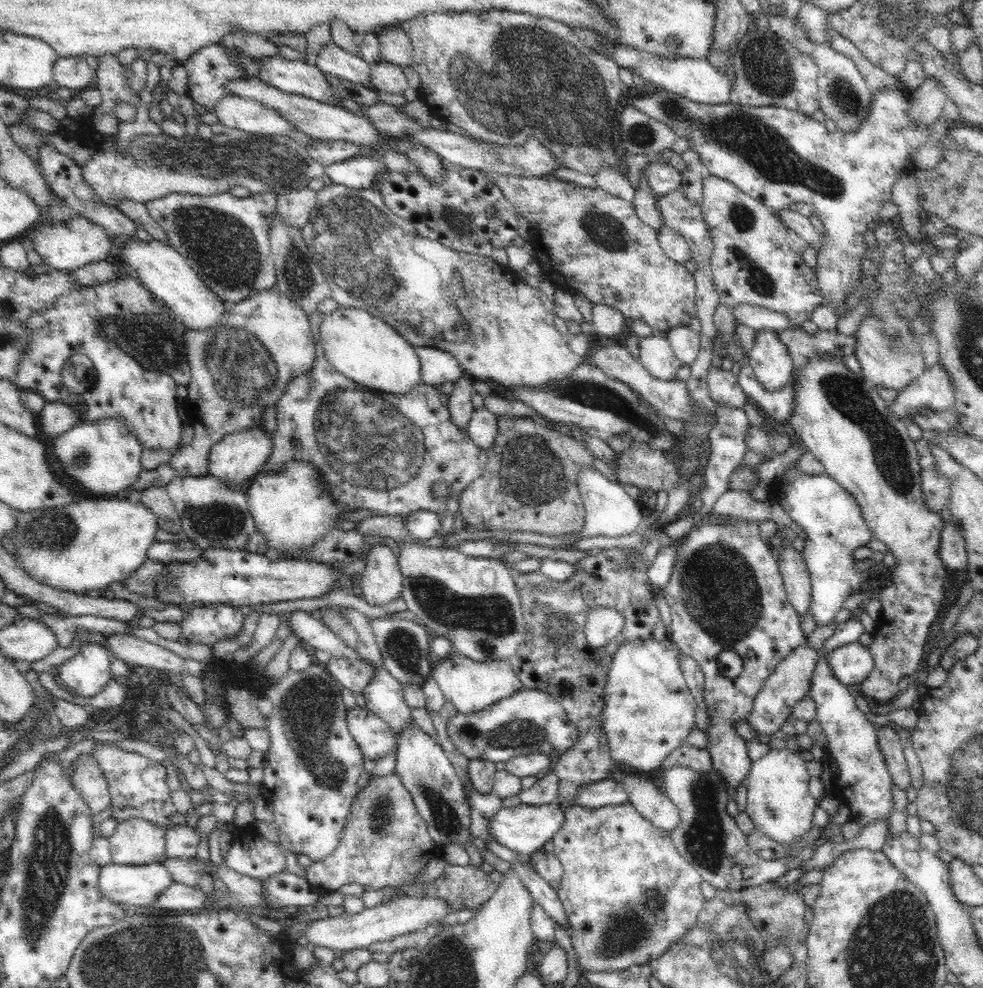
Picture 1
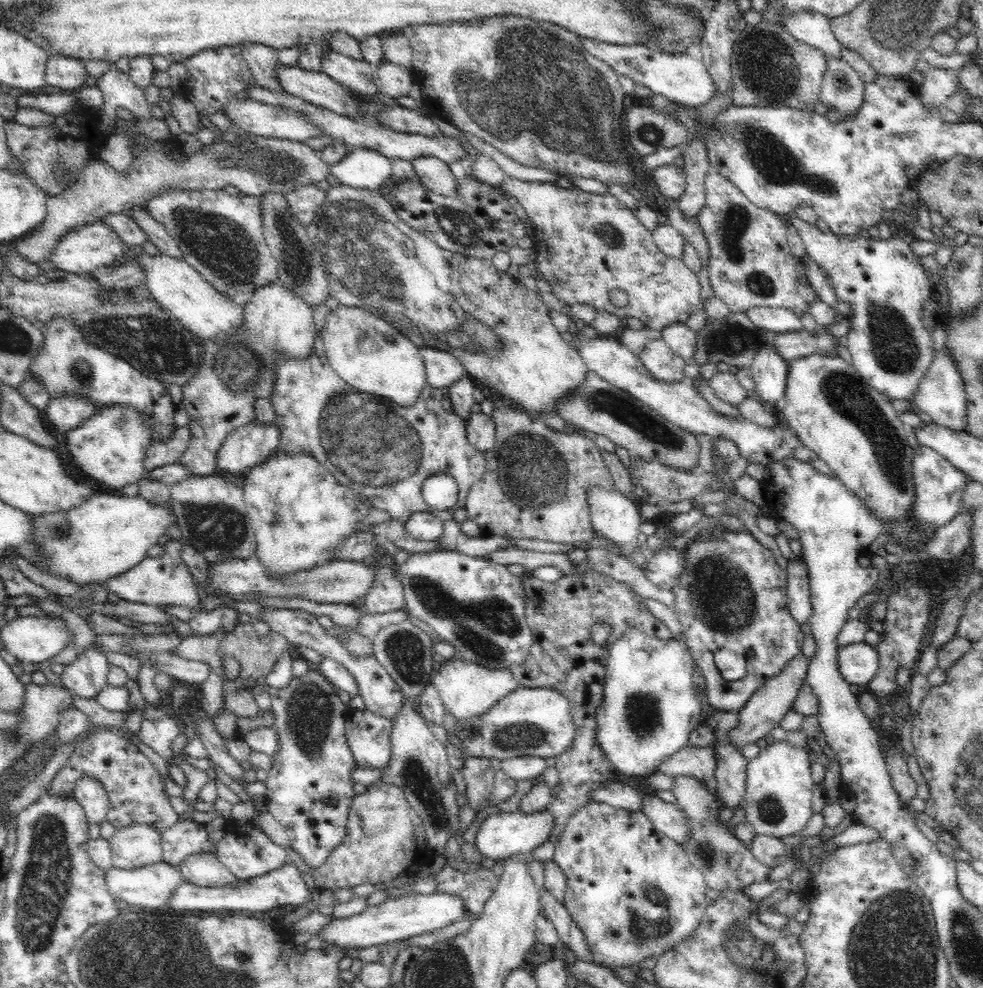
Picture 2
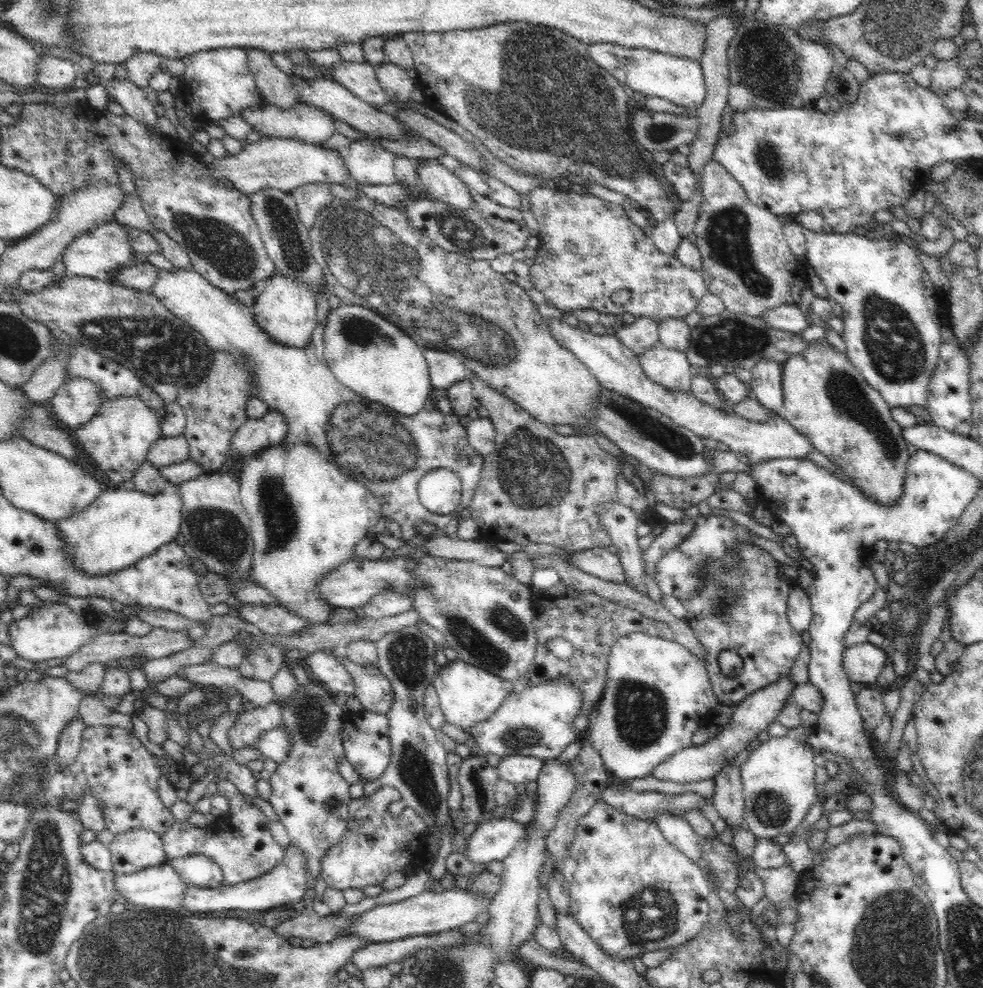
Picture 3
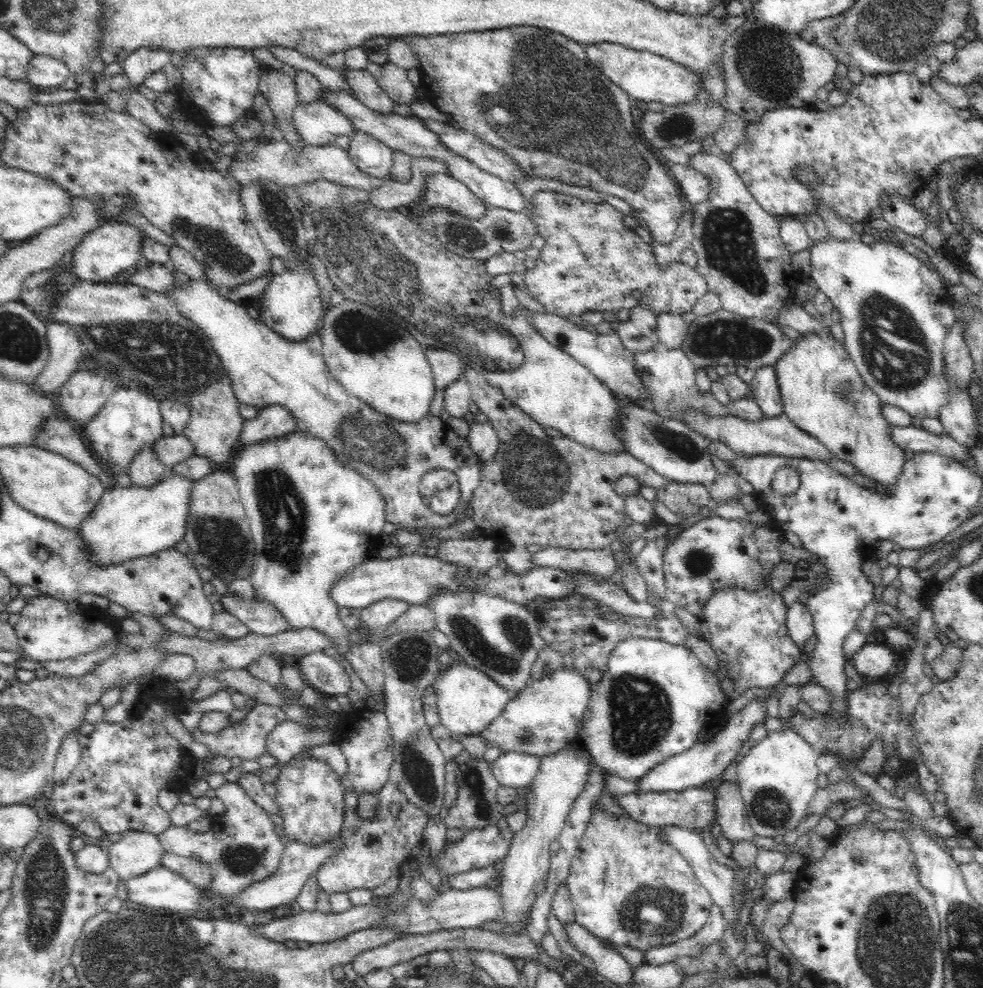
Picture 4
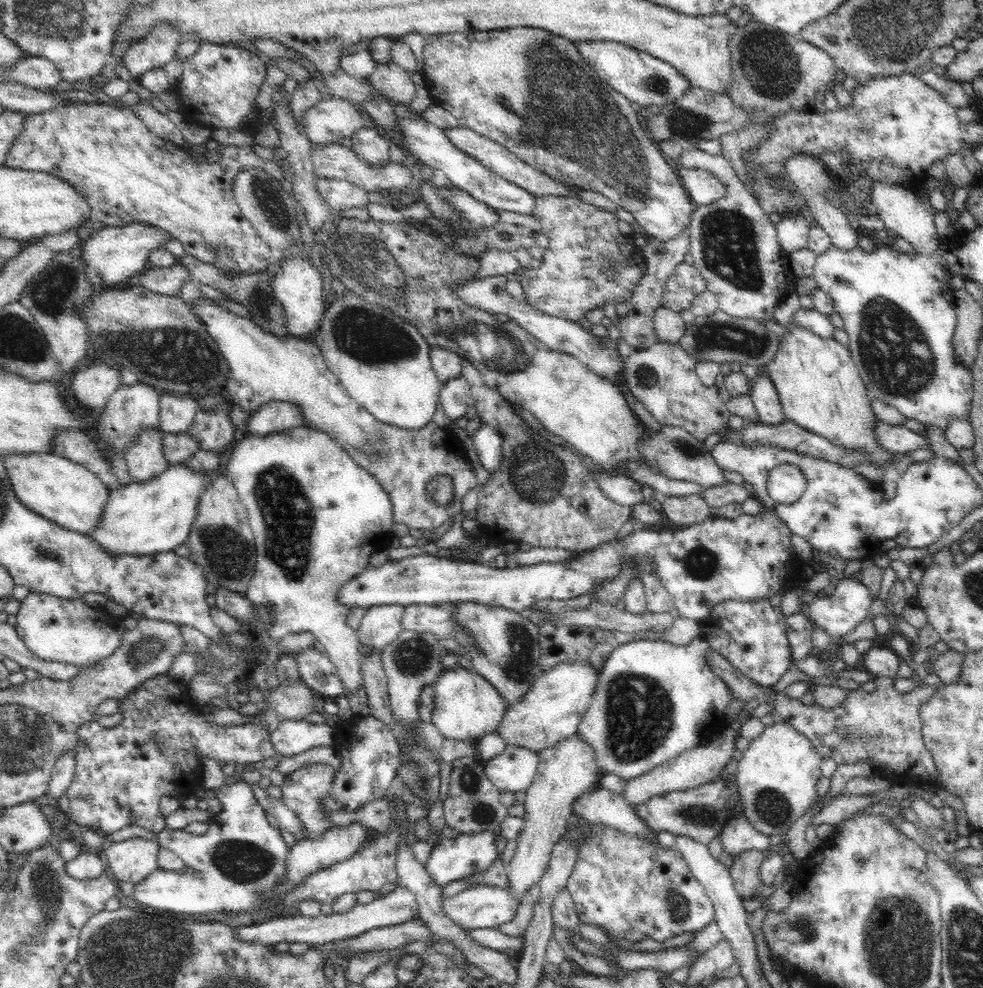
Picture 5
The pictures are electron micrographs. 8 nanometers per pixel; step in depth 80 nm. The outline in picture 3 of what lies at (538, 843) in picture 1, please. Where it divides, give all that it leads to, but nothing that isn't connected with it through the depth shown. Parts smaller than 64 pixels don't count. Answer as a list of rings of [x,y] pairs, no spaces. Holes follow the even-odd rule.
[[[508,818],[492,819],[476,826],[466,839],[464,857],[474,864],[485,864],[506,858],[524,838],[526,825]]]

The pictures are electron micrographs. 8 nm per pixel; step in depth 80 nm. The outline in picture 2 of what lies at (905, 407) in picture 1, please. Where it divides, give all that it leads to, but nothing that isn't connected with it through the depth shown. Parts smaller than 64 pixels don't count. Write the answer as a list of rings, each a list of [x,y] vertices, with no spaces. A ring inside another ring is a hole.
[[[944,346],[936,351],[935,359],[920,380],[915,395],[910,402],[918,408],[922,416],[938,426],[956,431],[965,431],[967,425],[967,396],[962,375],[953,356]]]

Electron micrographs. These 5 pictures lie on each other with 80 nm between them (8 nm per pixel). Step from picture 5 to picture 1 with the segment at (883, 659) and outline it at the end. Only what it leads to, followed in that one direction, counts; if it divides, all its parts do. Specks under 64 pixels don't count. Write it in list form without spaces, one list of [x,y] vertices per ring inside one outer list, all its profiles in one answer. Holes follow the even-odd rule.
[[[860,641],[829,651],[828,663],[834,677],[846,687],[860,685],[874,672],[874,657],[870,648],[862,646]]]

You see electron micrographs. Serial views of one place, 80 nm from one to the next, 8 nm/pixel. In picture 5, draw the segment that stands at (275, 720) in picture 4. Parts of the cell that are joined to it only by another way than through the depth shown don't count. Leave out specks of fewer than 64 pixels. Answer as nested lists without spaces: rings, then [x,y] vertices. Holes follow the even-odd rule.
[[[168,673],[146,680],[124,699],[120,699],[118,704],[122,720],[114,728],[87,723],[77,732],[79,739],[74,750],[72,785],[64,792],[64,796],[57,799],[67,819],[83,828],[91,827],[112,833],[135,824],[159,833],[166,829],[165,816],[158,805],[160,800],[173,797],[180,801],[202,785],[200,768],[203,758],[212,758],[221,764],[253,764],[258,760],[279,757],[270,735],[260,724],[218,726],[209,722],[201,713],[201,706],[197,706],[188,696],[184,684],[172,679]]]

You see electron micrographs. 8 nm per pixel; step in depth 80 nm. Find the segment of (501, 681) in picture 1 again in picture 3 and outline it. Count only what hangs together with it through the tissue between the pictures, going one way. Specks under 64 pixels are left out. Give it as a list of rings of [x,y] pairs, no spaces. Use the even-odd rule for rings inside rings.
[[[459,659],[440,667],[433,680],[433,686],[437,691],[445,723],[465,732],[470,732],[476,724],[482,724],[490,716],[494,716],[503,701],[517,690],[508,680],[501,680],[500,676],[494,676]]]

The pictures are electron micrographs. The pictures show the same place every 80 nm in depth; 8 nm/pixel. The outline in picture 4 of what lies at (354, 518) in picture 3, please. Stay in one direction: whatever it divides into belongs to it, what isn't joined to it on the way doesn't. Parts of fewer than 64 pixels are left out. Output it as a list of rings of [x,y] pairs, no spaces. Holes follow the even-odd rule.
[[[299,430],[240,448],[232,462],[232,475],[236,479],[255,542],[248,579],[256,600],[267,600],[282,613],[288,623],[284,631],[301,628],[318,630],[330,639],[331,647],[338,651],[338,655],[348,661],[353,646],[349,642],[349,630],[338,614],[340,608],[332,600],[331,588],[348,571],[370,557],[373,537],[381,534],[387,522],[382,494],[350,460],[332,451],[324,439]]]

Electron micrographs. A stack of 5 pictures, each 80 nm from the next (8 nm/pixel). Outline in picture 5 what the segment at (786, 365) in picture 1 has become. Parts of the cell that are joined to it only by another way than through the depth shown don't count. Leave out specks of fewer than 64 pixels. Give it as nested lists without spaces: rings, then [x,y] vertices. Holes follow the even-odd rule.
[[[761,369],[757,377],[750,380],[750,383],[751,389],[748,394],[756,409],[757,422],[768,426],[783,423],[787,418],[770,375]]]

